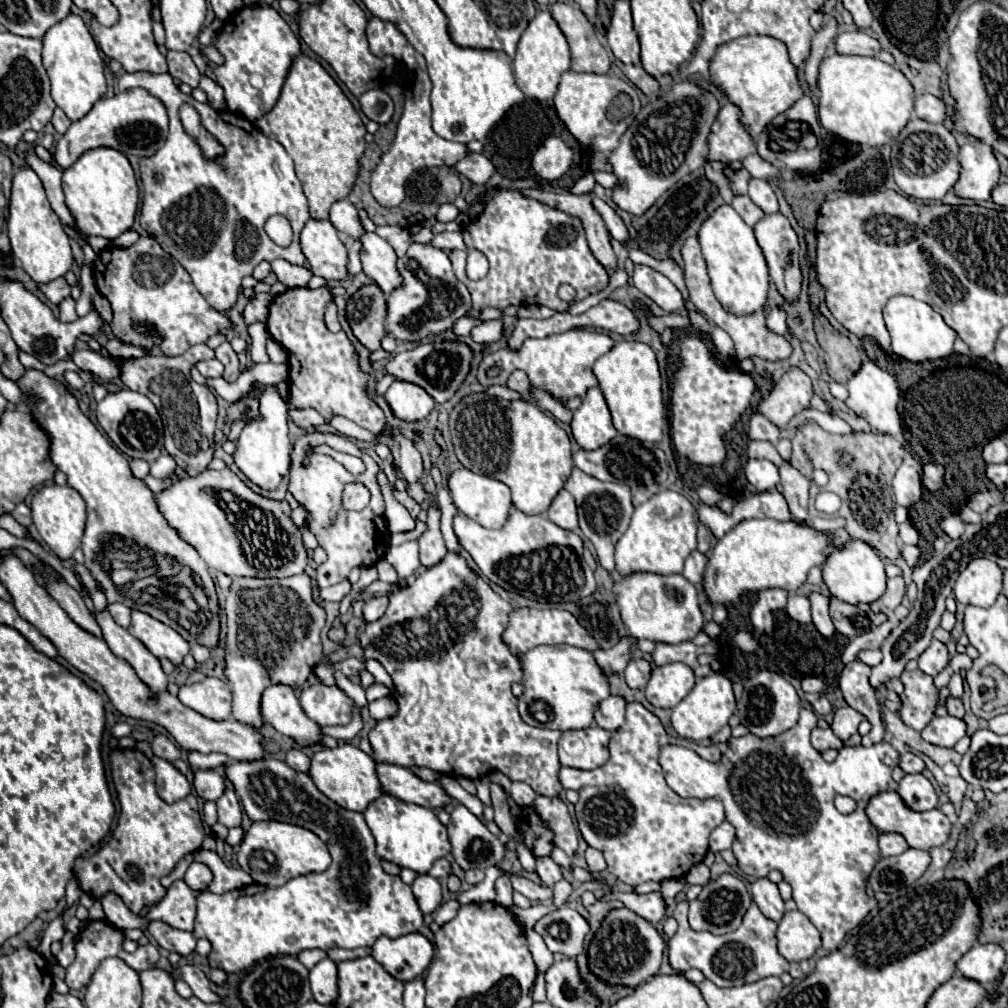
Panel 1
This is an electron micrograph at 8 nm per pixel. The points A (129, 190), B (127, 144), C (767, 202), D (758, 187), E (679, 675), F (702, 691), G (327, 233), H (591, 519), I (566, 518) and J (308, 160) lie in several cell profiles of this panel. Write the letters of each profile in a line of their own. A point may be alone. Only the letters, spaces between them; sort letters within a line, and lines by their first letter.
A
B
C D
E
F
G
H
I
J

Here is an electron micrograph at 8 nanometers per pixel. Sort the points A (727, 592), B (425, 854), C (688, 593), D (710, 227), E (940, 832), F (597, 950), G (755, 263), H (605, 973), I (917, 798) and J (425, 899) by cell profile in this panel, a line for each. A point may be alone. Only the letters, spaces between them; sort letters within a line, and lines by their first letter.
A
B
C
D G
E
F H
I
J

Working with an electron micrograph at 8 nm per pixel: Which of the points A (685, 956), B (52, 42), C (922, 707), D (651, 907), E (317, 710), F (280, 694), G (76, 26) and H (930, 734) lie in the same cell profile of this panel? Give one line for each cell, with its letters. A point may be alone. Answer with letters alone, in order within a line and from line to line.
A
B G
C
D
E
F
H

